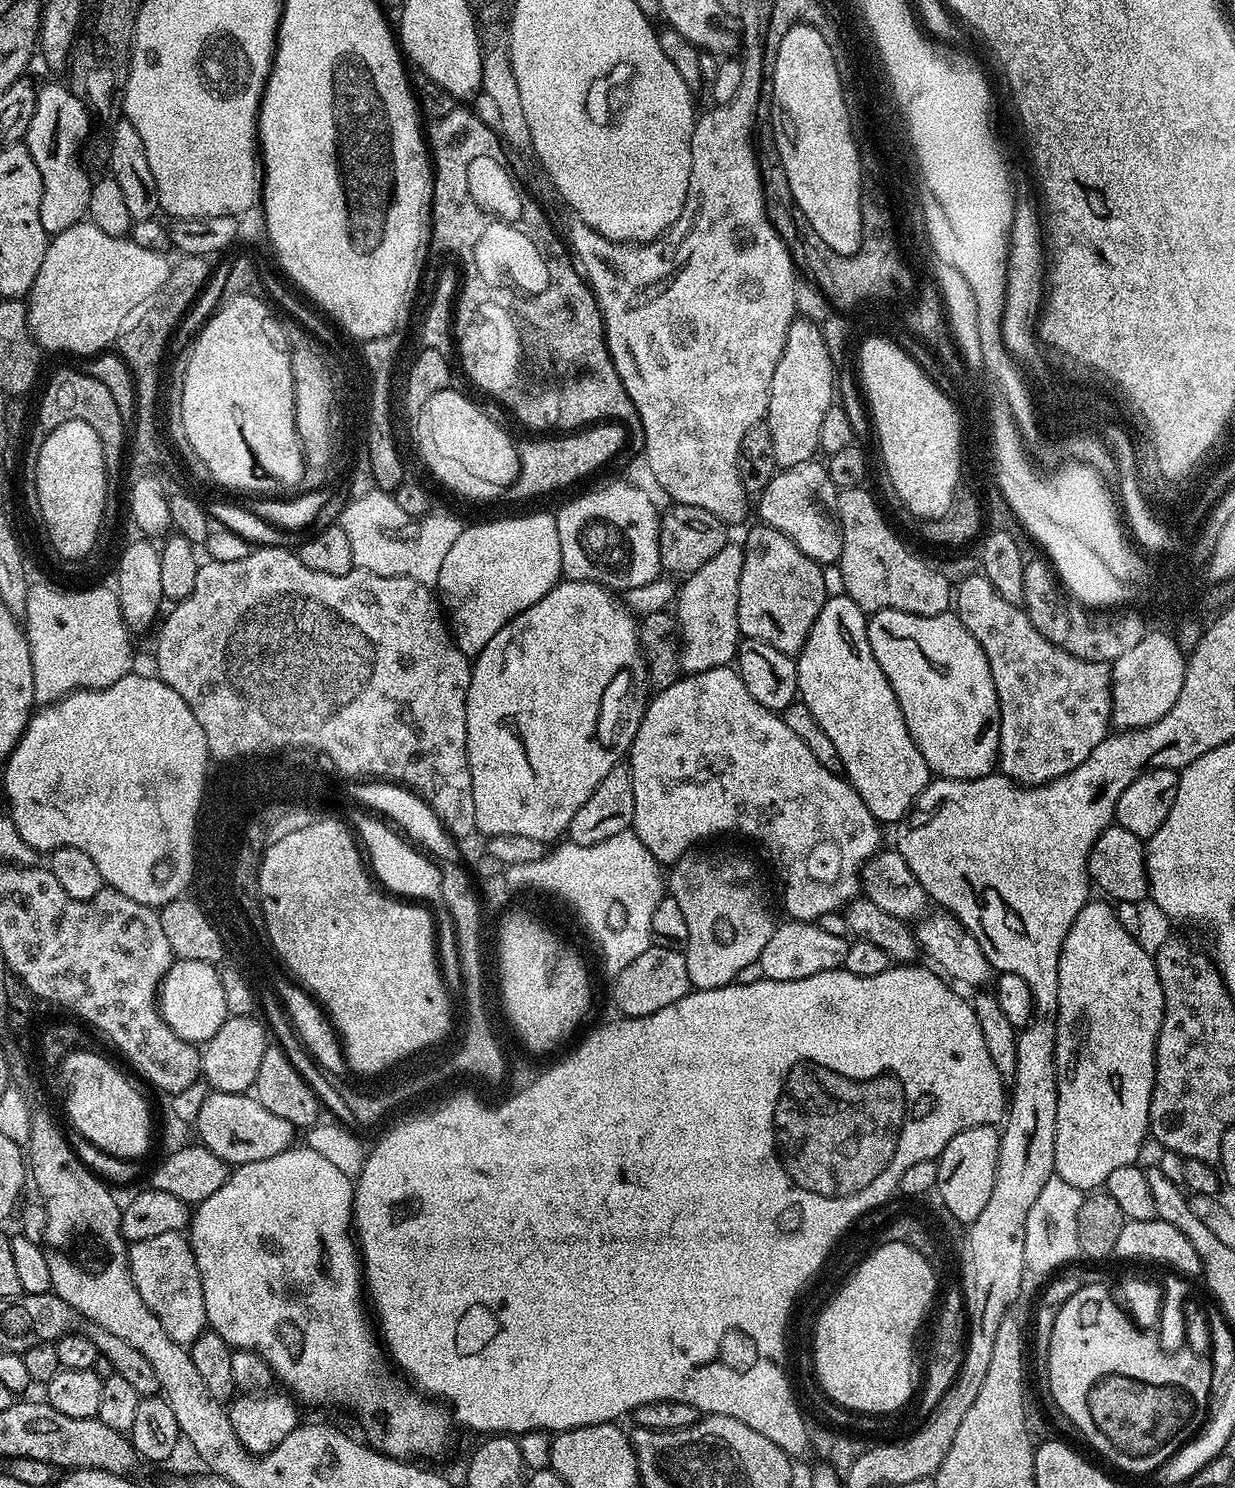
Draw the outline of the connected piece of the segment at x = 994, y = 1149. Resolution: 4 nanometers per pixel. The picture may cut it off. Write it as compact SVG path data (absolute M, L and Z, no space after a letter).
M993 1125L964 1128L942 1150L938 1158L938 1178L935 1191L942 1196L946 1210L961 1226L972 1224L994 1190L994 1178L1000 1153L1000 1132Z

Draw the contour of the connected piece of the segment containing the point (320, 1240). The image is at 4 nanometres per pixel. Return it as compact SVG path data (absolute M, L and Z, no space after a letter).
M293 1146L285 1150L284 1152L279 1152L274 1154L270 1158L266 1158L262 1162L250 1162L249 1164L242 1164L231 1169L228 1180L222 1186L222 1190L217 1190L214 1194L210 1194L210 1198L206 1198L201 1204L195 1205L194 1211L190 1216L190 1239L192 1242L192 1249L196 1255L196 1261L198 1262L198 1270L200 1271L200 1277L202 1278L202 1294L206 1298L206 1318L208 1319L208 1328L213 1332L217 1332L222 1339L224 1339L227 1344L231 1344L233 1349L245 1348L251 1352L256 1352L262 1358L266 1358L266 1362L272 1367L273 1377L277 1381L280 1380L285 1384L283 1387L287 1389L289 1393L301 1405L304 1404L341 1404L344 1408L353 1408L356 1411L356 1416L360 1419L360 1424L364 1427L363 1439L367 1441L371 1447L375 1448L376 1451L384 1453L386 1456L394 1456L397 1460L407 1461L409 1458L420 1458L416 1456L440 1456L444 1452L444 1439L448 1436L448 1431L454 1428L454 1420L451 1415L435 1399L425 1398L419 1391L413 1390L407 1383L399 1384L396 1380L391 1380L388 1377L388 1372L384 1369L384 1360L386 1364L386 1352L382 1347L381 1341L378 1339L377 1333L374 1331L373 1321L370 1319L369 1309L366 1307L360 1299L365 1299L365 1283L364 1283L364 1273L362 1271L362 1257L358 1251L357 1241L354 1239L354 1209L352 1207L352 1197L354 1195L354 1180L353 1177L342 1174L342 1170L336 1169L327 1158L322 1158L322 1154L318 1154L314 1150L310 1150L307 1146Z

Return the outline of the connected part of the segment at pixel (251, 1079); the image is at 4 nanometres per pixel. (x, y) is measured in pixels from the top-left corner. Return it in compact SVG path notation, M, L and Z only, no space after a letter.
M229 1016L218 1026L218 1034L206 1041L202 1048L200 1067L203 1079L208 1079L208 1088L218 1092L247 1093L258 1078L258 1065L262 1063L262 1054L270 1047L268 1032L264 1024L251 1016Z

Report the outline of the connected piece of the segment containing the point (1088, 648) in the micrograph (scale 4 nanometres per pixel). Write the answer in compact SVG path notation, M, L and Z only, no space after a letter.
M1029 559L1024 565L1024 602L1030 622L1054 646L1066 650L1083 660L1103 660L1111 662L1126 654L1126 650L1138 646L1144 637L1146 625L1136 610L1108 610L1101 614L1089 610L1085 605L1075 601L1062 587L1049 561Z

